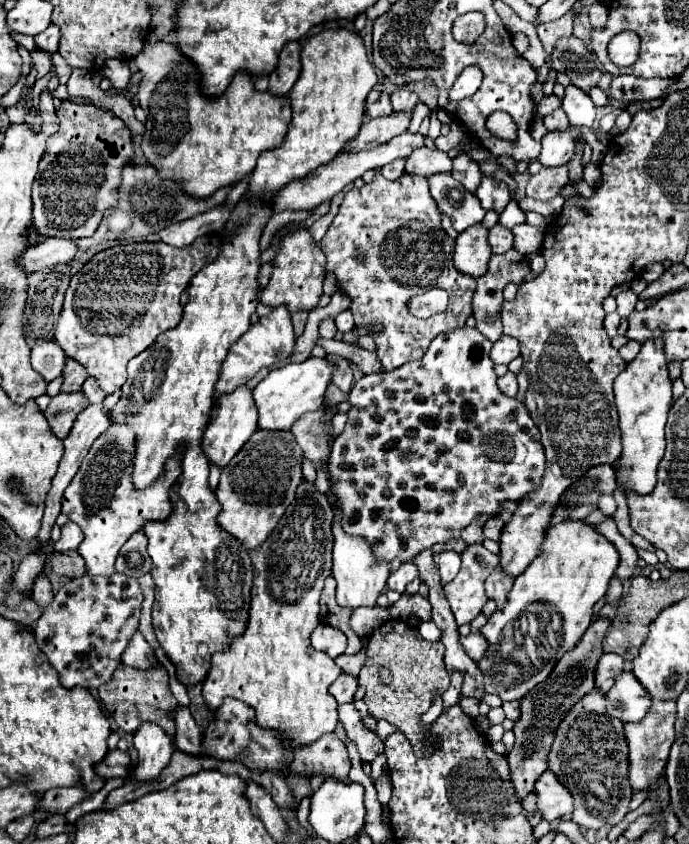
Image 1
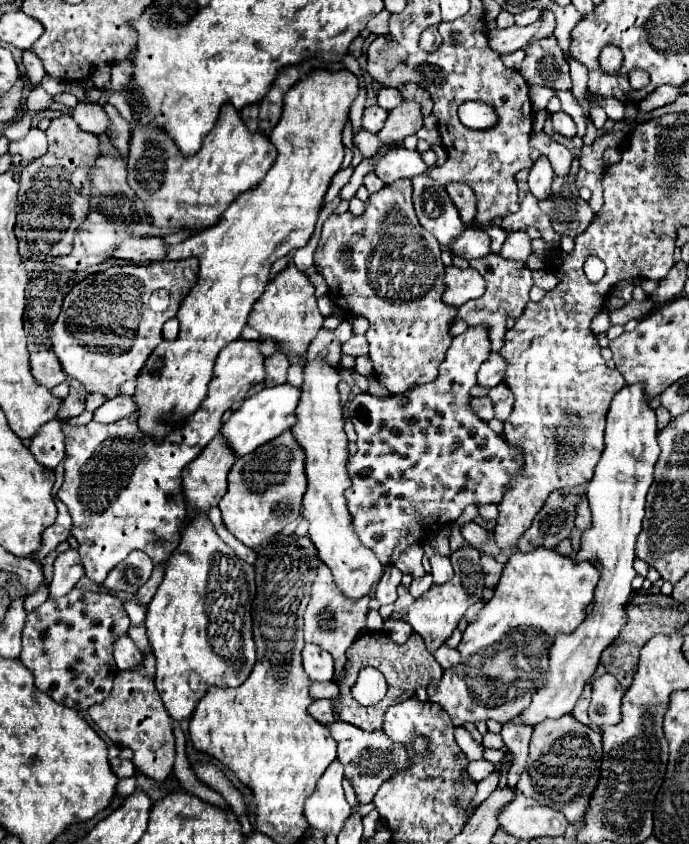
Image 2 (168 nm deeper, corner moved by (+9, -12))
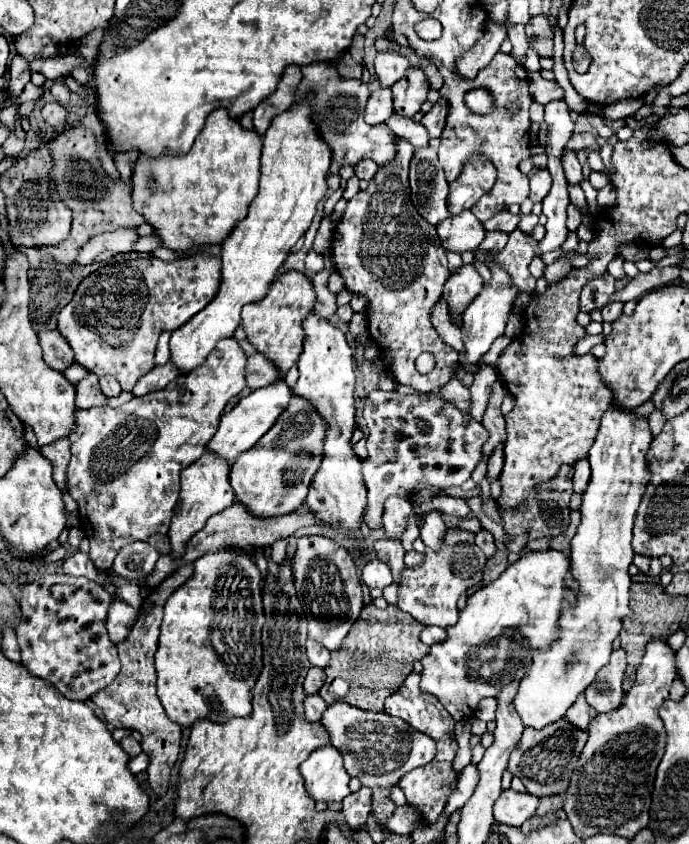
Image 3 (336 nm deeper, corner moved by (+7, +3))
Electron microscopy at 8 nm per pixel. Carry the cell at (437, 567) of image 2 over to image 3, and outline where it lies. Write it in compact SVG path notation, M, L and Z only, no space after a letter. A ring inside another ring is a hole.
M427 512L423 514L423 526L421 526L421 540L425 542L427 548L431 550L441 550L443 548L443 538L445 538L445 522L439 512Z

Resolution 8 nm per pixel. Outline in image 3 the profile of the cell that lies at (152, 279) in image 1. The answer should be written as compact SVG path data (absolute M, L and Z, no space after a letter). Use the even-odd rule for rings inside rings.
M195 254L189 258L179 258L175 262L163 262L155 256L149 256L105 264L79 282L71 302L57 316L57 330L73 348L77 364L97 374L99 378L111 374L119 380L123 390L131 390L135 386L135 380L139 380L139 376L147 374L155 366L153 356L159 334L163 330L171 332L183 326L191 316L195 316L203 306L211 302L219 286L219 264L219 256L209 254Z

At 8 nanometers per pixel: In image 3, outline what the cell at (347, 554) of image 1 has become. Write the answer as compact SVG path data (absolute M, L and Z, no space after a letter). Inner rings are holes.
M311 314L303 322L305 328L305 346L299 356L299 380L293 386L293 394L307 400L315 406L317 414L327 422L325 442L321 466L313 476L309 486L307 504L311 512L315 512L323 524L329 524L331 530L347 534L355 540L357 558L367 558L365 542L357 540L361 534L361 518L365 504L365 484L359 472L361 462L351 448L351 436L355 430L355 406L353 406L353 388L355 388L355 372L353 372L353 348L347 344L345 334L337 330L331 322Z

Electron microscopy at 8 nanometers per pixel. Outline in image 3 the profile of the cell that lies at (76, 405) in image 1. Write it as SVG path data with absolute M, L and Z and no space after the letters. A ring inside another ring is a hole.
M61 438L61 440L55 440L43 448L39 448L39 452L53 464L53 478L55 482L59 484L61 490L67 490L65 488L65 472L67 472L67 464L69 464L69 440L67 438Z

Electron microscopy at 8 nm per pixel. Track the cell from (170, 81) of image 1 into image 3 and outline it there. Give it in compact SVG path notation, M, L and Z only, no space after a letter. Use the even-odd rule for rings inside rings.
M217 108L207 116L205 128L195 140L193 148L185 156L159 156L151 158L137 154L133 162L133 208L145 216L145 220L161 236L163 244L171 250L191 250L197 244L221 244L227 232L245 216L247 204L259 190L261 178L261 136L257 130L247 130L237 118L227 114L227 108Z

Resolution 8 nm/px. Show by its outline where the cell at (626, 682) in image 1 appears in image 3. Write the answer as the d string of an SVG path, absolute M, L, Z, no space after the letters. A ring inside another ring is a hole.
M621 648L613 650L609 664L603 666L595 680L587 686L585 698L597 712L611 712L621 704L625 696L621 688L625 666L627 666L625 652Z

